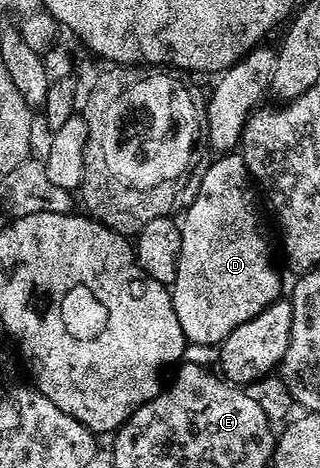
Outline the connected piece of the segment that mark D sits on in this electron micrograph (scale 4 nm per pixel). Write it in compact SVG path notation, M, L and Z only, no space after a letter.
M232 151L222 157L224 158L203 175L202 190L190 205L188 244L178 264L178 277L172 286L174 310L191 346L221 346L232 335L232 331L258 317L279 300L281 293L278 292L282 289L270 241L262 230L261 219L258 218L258 201L254 198L256 185L251 178L250 169L241 152Z

